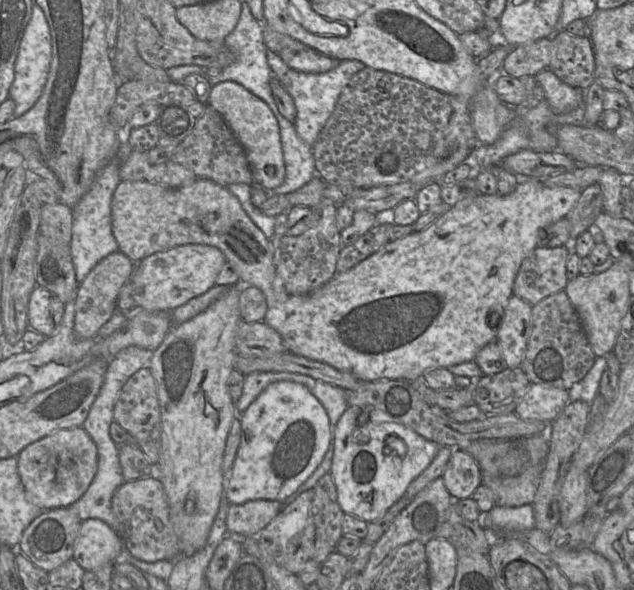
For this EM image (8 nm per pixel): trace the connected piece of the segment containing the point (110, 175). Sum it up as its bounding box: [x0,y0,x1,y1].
[70,156,121,284]

